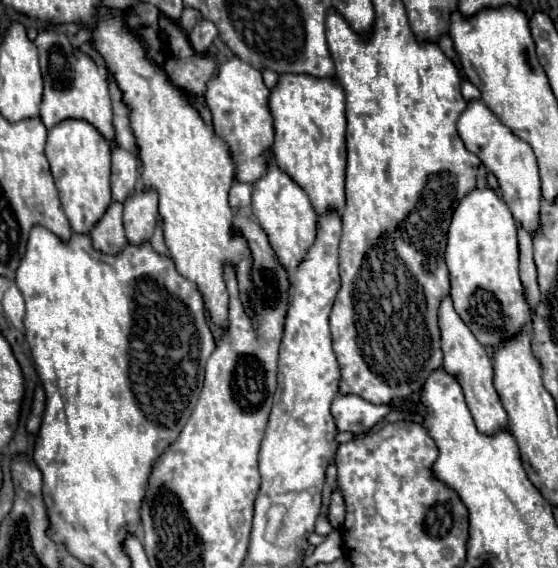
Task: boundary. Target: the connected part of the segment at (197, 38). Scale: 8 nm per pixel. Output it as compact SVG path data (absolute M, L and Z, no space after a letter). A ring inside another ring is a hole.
M200 21L200 23L194 27L194 31L190 33L192 49L194 49L198 55L206 55L216 35L218 35L218 31L216 31L216 25L214 25L214 23Z

